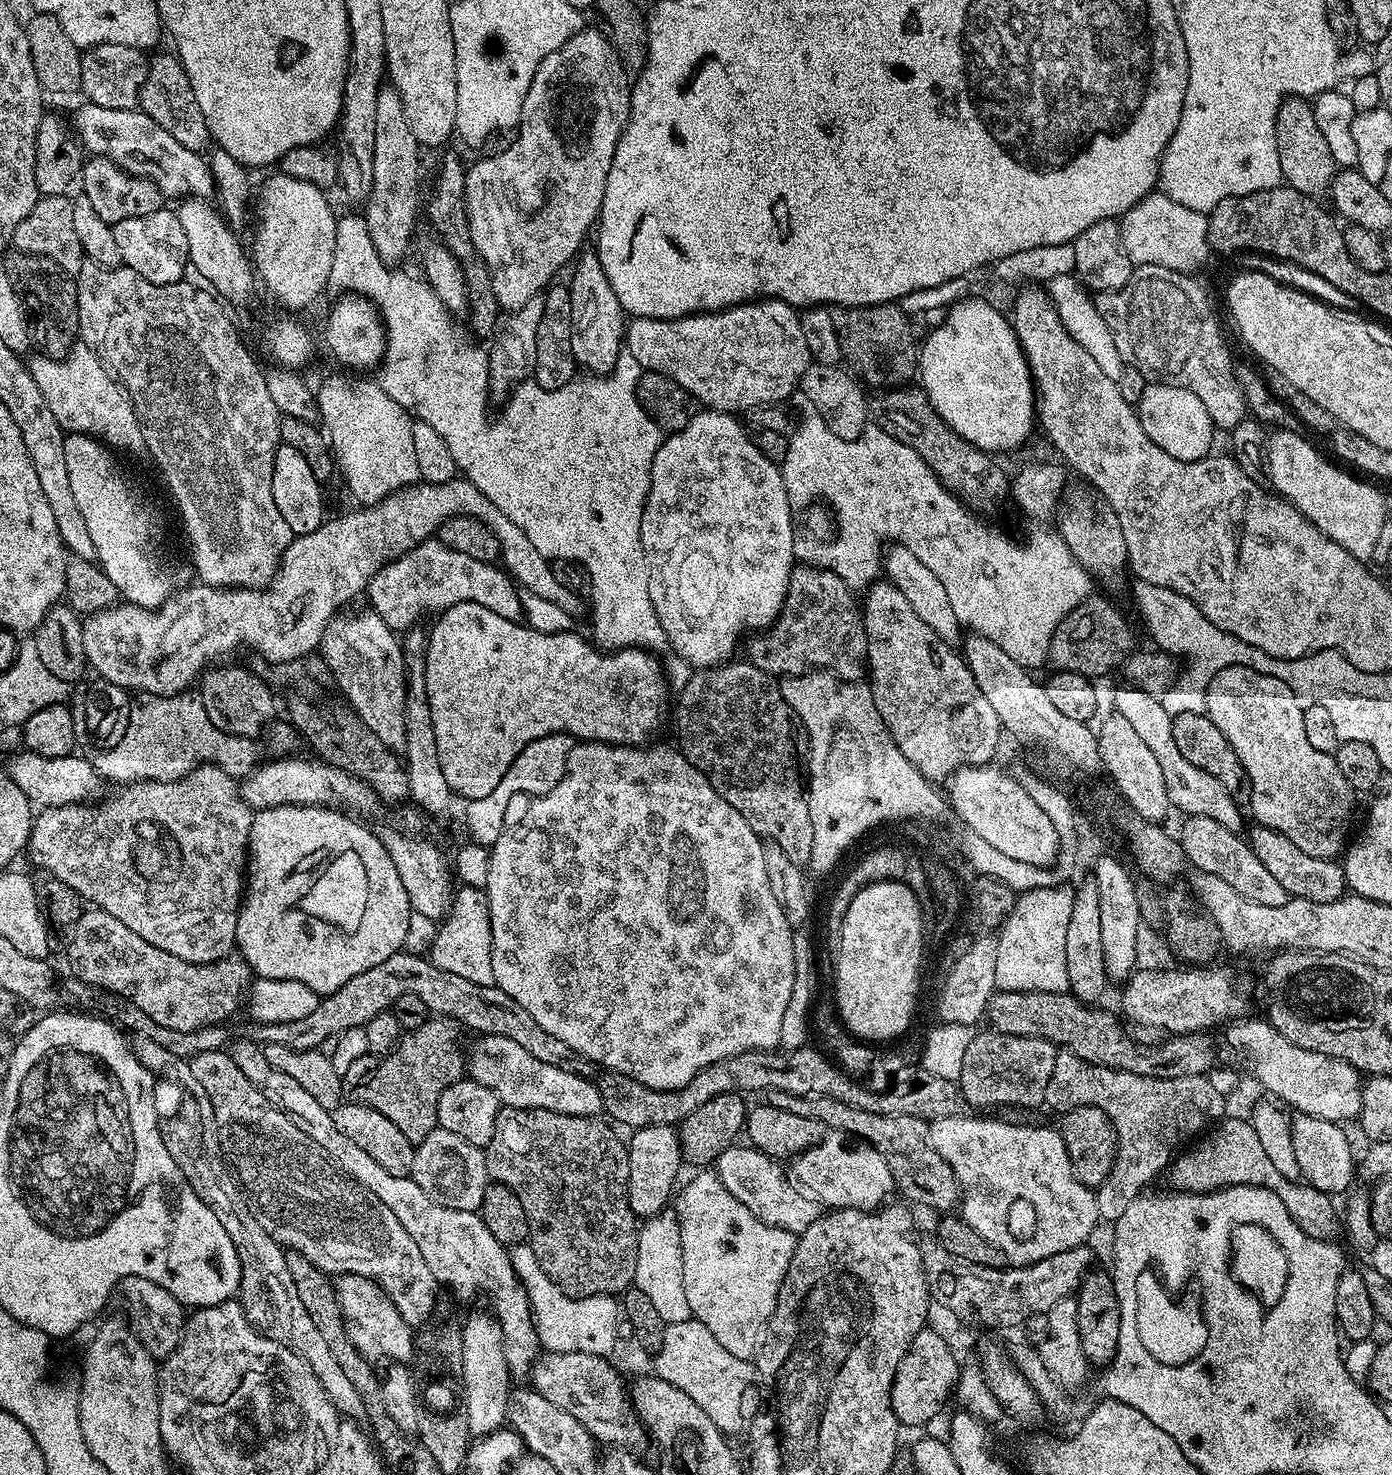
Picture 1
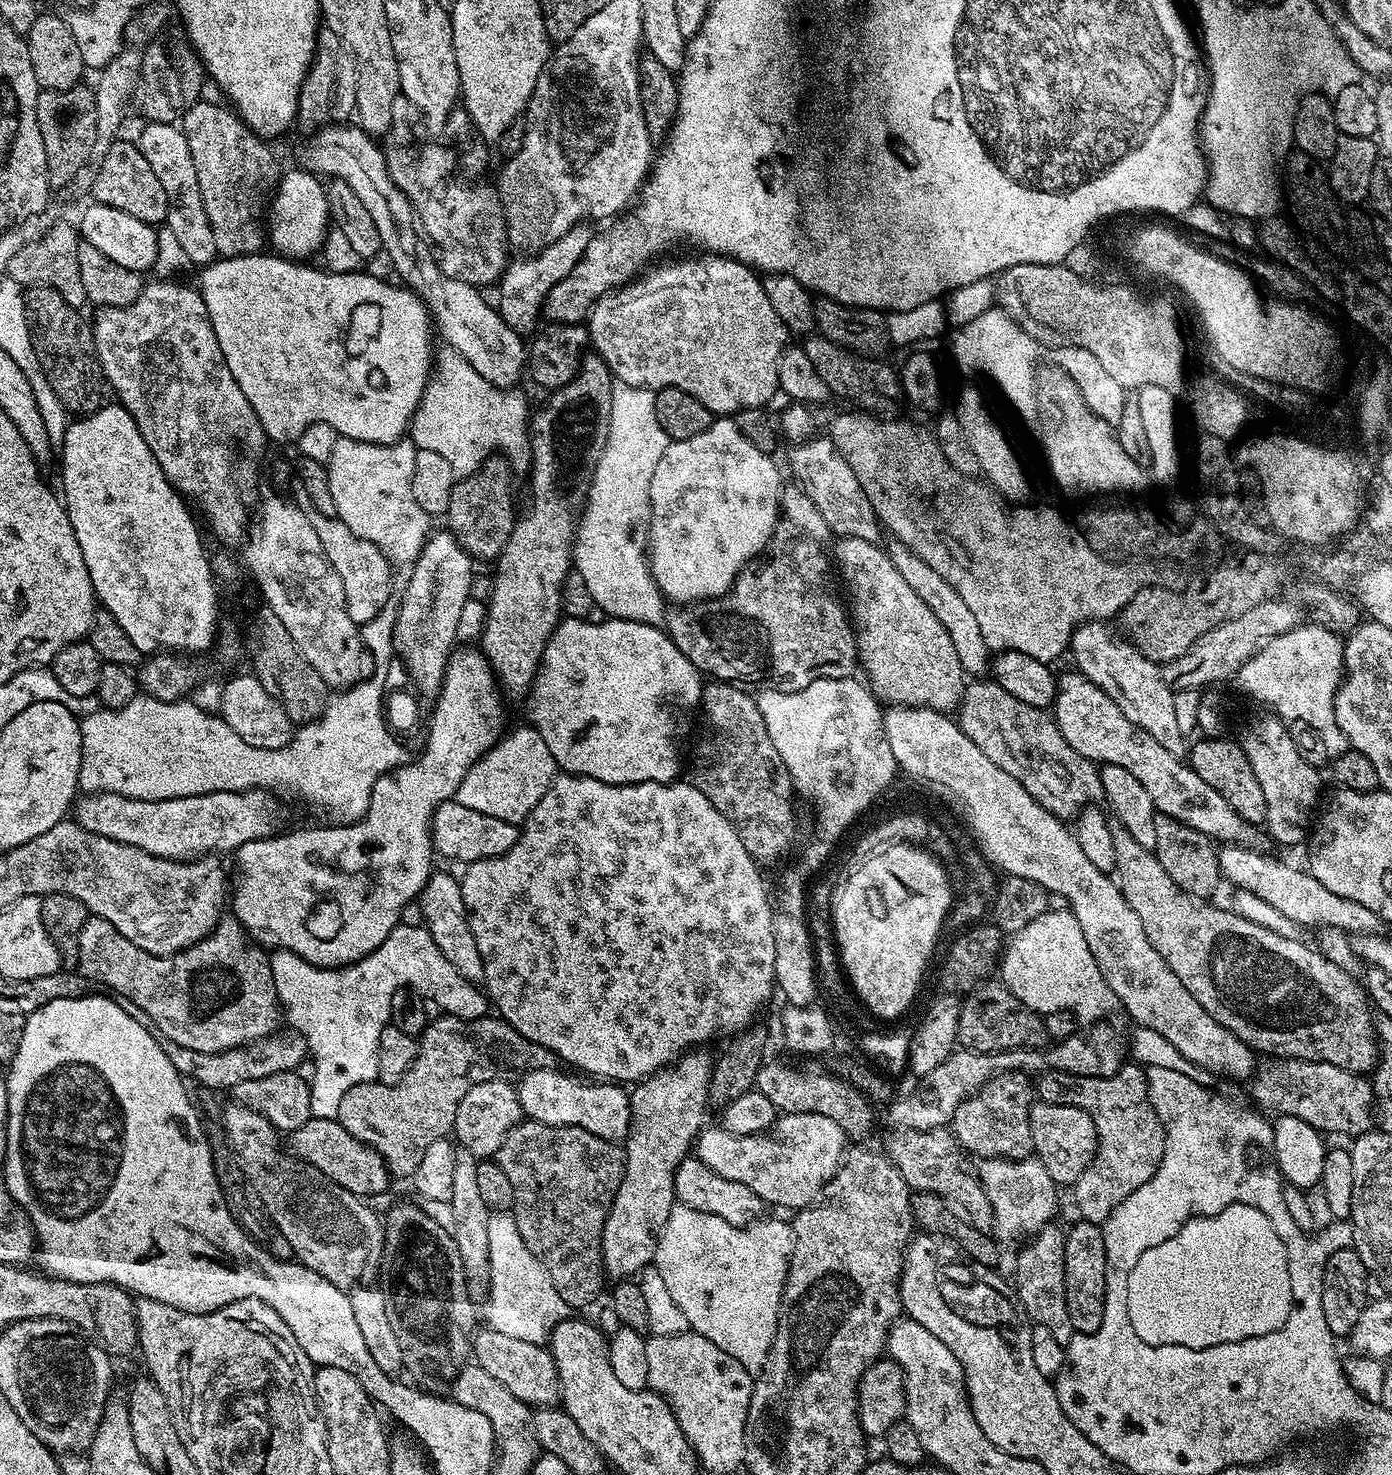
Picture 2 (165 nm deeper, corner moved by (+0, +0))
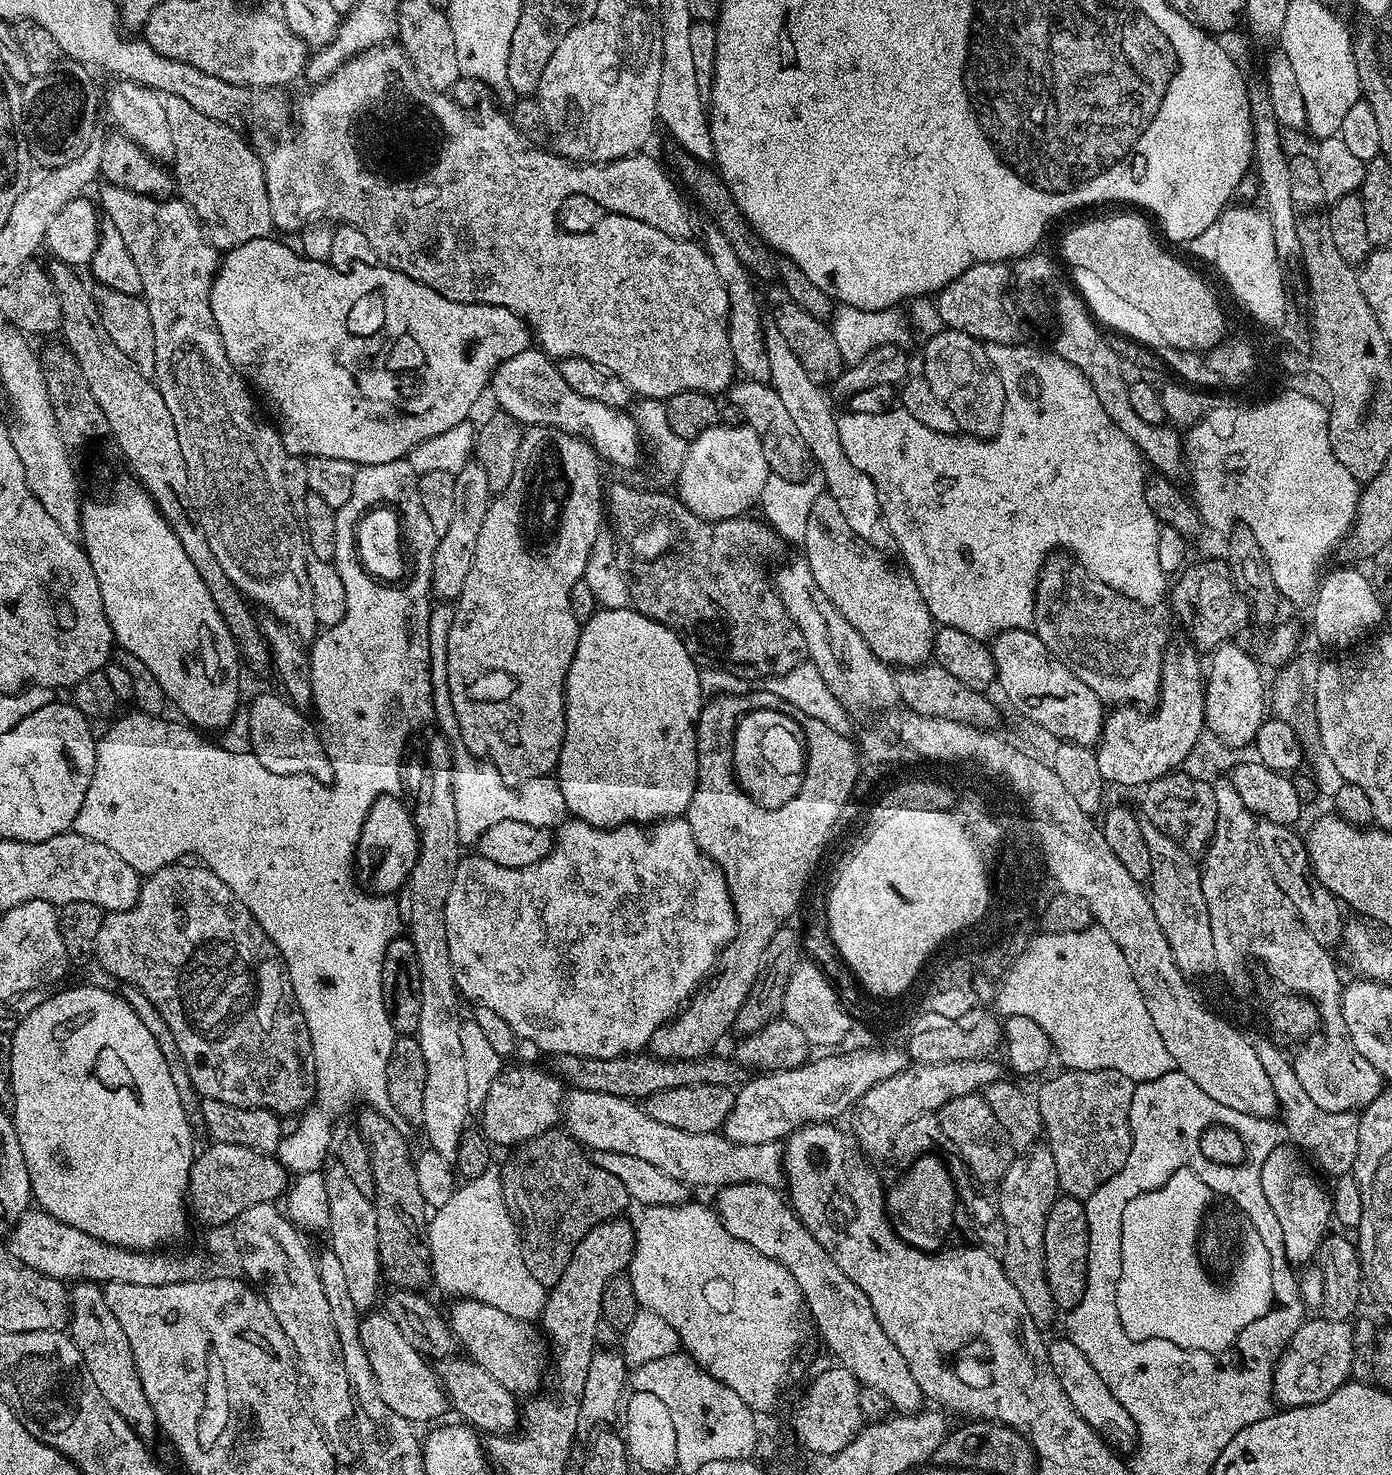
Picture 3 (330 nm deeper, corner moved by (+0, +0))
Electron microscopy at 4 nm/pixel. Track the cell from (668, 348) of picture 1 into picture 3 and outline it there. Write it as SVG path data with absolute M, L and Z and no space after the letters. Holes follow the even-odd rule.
M379 46L369 49L361 53L359 56L347 61L338 72L331 75L327 81L315 85L300 100L300 137L297 138L293 144L284 144L281 148L272 148L267 153L263 153L262 159L264 162L264 173L266 174L266 190L270 194L270 210L272 211L272 222L277 229L280 228L284 232L299 233L302 229L310 225L318 223L330 224L350 224L362 230L362 234L366 234L366 238L370 238L370 246L374 246L376 251L376 259L383 267L396 268L402 274L406 274L410 278L414 278L414 282L422 282L426 286L430 286L430 290L434 290L438 294L442 294L442 298L450 298L454 302L462 302L463 304L489 304L490 306L502 306L506 310L510 310L514 314L523 316L528 321L528 327L534 333L534 340L543 351L547 352L553 358L567 358L570 356L577 356L583 360L588 360L590 363L596 365L597 369L603 370L613 376L622 378L622 382L629 384L633 393L637 397L647 398L650 400L667 401L668 397L678 394L679 392L706 392L709 394L724 394L732 387L734 381L738 376L738 369L736 366L736 359L730 348L730 338L728 337L728 311L730 310L730 302L728 301L728 291L722 282L722 278L718 278L718 270L714 270L714 262L708 257L707 251L699 243L696 244L692 238L680 239L678 237L670 237L660 230L656 230L652 226L646 225L645 222L638 222L635 218L628 218L605 214L602 222L598 222L594 228L587 230L565 230L560 223L560 207L564 199L572 194L572 162L564 159L563 156L557 154L555 151L549 150L544 146L537 146L531 144L524 135L512 124L511 119L507 115L504 116L500 112L492 112L493 110L481 110L478 112L468 112L462 106L458 106L452 101L451 95L444 92L429 92L424 90L420 93L412 86L404 86L404 84L417 83L418 77L413 70L412 64L409 62L405 53L396 46Z

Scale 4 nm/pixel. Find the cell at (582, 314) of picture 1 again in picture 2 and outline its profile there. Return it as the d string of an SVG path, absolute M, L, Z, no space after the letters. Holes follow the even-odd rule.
M585 354L580 357L580 368L574 374L574 378L570 378L570 382L566 382L566 386L555 389L551 393L552 396L544 404L544 409L540 413L533 415L530 420L530 453L532 452L532 473L528 476L528 509L522 514L517 515L516 525L510 534L510 538L506 542L506 546L502 550L502 554L494 561L496 568L496 577L492 580L492 593L488 596L488 617L484 620L484 633L480 636L479 647L482 649L488 663L491 664L493 672L496 673L499 683L505 689L508 688L512 692L527 693L531 689L536 672L540 669L540 659L544 657L544 648L548 645L548 639L552 637L552 632L556 625L562 619L560 610L560 591L562 590L562 582L566 578L566 574L573 567L572 546L576 539L576 526L580 518L580 513L584 510L584 503L588 501L588 491L592 485L592 475L596 469L598 458L604 449L606 442L606 434L608 433L608 419L610 418L610 398L612 397L612 385L614 377L611 370L606 366L606 362L602 357L595 354Z

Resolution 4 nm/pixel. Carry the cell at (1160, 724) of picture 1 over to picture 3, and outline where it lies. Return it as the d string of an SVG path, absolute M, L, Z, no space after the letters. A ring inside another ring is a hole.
M1052 554L1040 569L1036 586L1036 619L1034 631L1049 650L1098 694L1098 698L1112 706L1152 706L1160 698L1160 675L1166 641L1160 633L1160 624L1152 617L1153 609L1126 598L1118 590L1106 586L1068 554Z

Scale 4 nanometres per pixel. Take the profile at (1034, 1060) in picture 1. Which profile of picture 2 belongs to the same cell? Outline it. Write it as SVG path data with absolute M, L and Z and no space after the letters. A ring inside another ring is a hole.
M1001 1072L960 1103L958 1110L954 1110L950 1131L965 1153L973 1152L980 1160L1026 1160L1033 1155L1030 1110L1034 1088L1028 1085L1028 1080L1027 1075L1018 1072Z

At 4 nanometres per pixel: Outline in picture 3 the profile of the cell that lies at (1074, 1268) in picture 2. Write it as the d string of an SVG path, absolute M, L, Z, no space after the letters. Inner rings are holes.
M1060 1194L1050 1206L1050 1214L1046 1218L1044 1227L1046 1282L1050 1286L1050 1294L1054 1294L1057 1309L1060 1310L1070 1310L1078 1306L1082 1302L1082 1294L1086 1294L1086 1278L1090 1271L1088 1247L1092 1244L1093 1233L1090 1231L1089 1209L1087 1212L1084 1207L1085 1201L1076 1196Z

